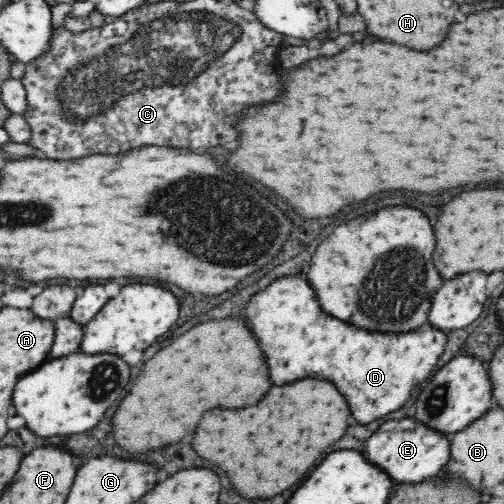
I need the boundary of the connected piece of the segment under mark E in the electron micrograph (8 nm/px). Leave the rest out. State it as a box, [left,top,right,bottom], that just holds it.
[366,417,451,483]

